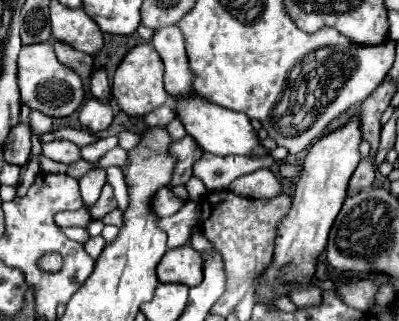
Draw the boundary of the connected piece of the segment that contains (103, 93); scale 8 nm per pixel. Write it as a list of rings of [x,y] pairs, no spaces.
[[[94,69],[94,77],[90,77],[90,91],[96,99],[110,99],[110,81],[104,69]]]

